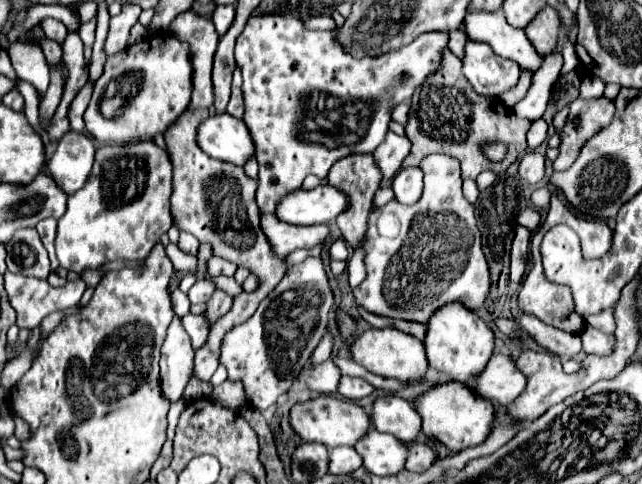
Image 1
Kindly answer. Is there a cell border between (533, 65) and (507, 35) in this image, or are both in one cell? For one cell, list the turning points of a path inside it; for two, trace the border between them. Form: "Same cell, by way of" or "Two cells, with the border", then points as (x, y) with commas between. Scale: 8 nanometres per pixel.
Same cell, by way of (526, 52)

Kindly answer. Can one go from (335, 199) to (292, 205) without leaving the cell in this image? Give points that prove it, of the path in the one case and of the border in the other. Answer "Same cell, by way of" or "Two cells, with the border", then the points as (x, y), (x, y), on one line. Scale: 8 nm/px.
Same cell, by way of (313, 208)

